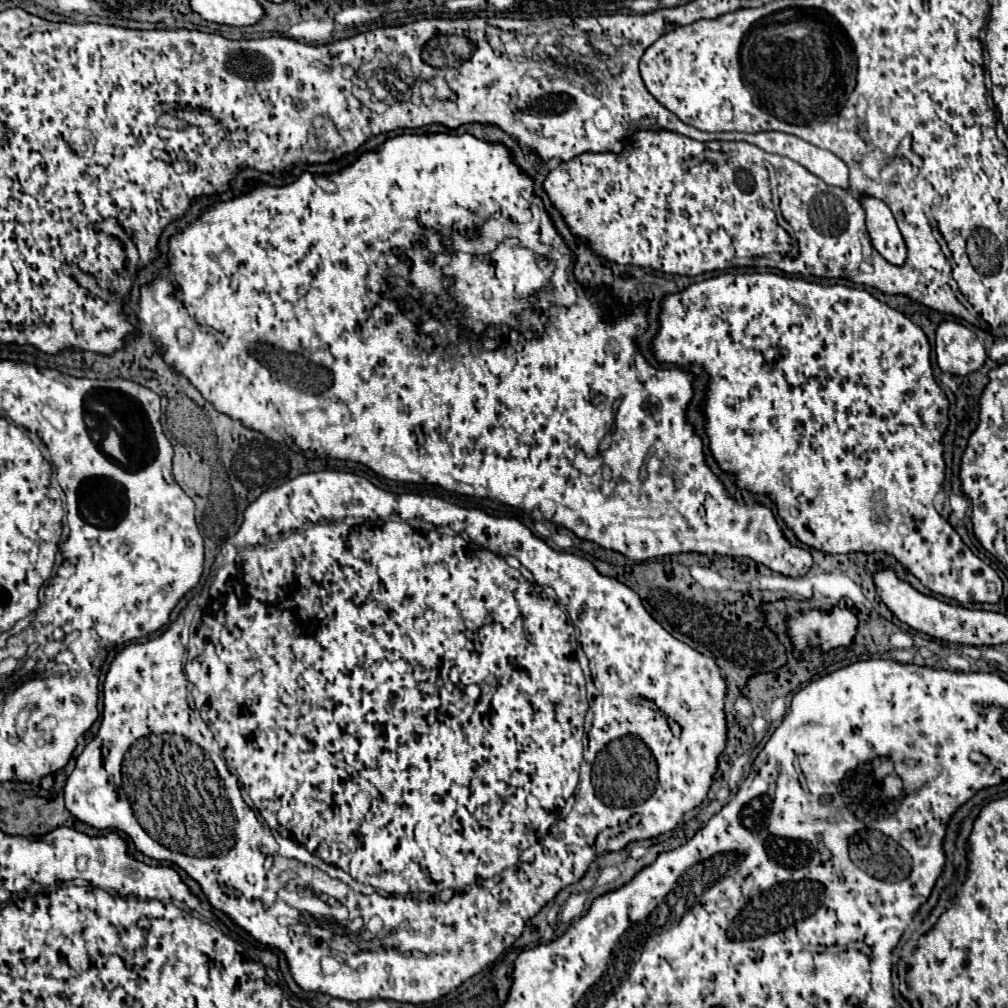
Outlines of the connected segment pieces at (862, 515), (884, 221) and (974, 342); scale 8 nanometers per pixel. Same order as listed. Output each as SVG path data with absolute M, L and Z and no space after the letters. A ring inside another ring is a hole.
M752 272L752 274L722 274L692 284L684 292L672 294L662 304L660 322L662 322L660 334L652 342L658 362L700 364L710 376L708 392L706 392L706 432L710 436L710 450L718 460L720 468L732 472L740 488L770 494L788 528L792 528L792 532L802 542L806 542L806 546L824 550L828 554L846 554L856 550L888 552L896 556L926 588L930 588L936 594L954 598L960 604L968 604L968 602L994 604L1000 600L1002 580L998 578L998 574L988 564L984 564L978 556L974 556L970 548L960 540L956 530L934 510L932 504L934 494L938 494L944 482L942 434L948 426L948 400L932 376L930 344L926 334L916 324L912 324L904 314L876 300L866 290L848 288L842 284L820 286L802 278L788 278L772 272ZM768 346L784 346L788 350L786 356L780 356L780 368L776 368L776 364L774 366L764 364L762 350Z
M860 196L860 204L866 210L866 226L872 238L874 248L894 266L904 266L906 262L906 244L896 226L896 220L890 208L872 196Z
M946 320L936 330L936 362L942 372L966 376L978 370L986 360L978 336L960 322Z

